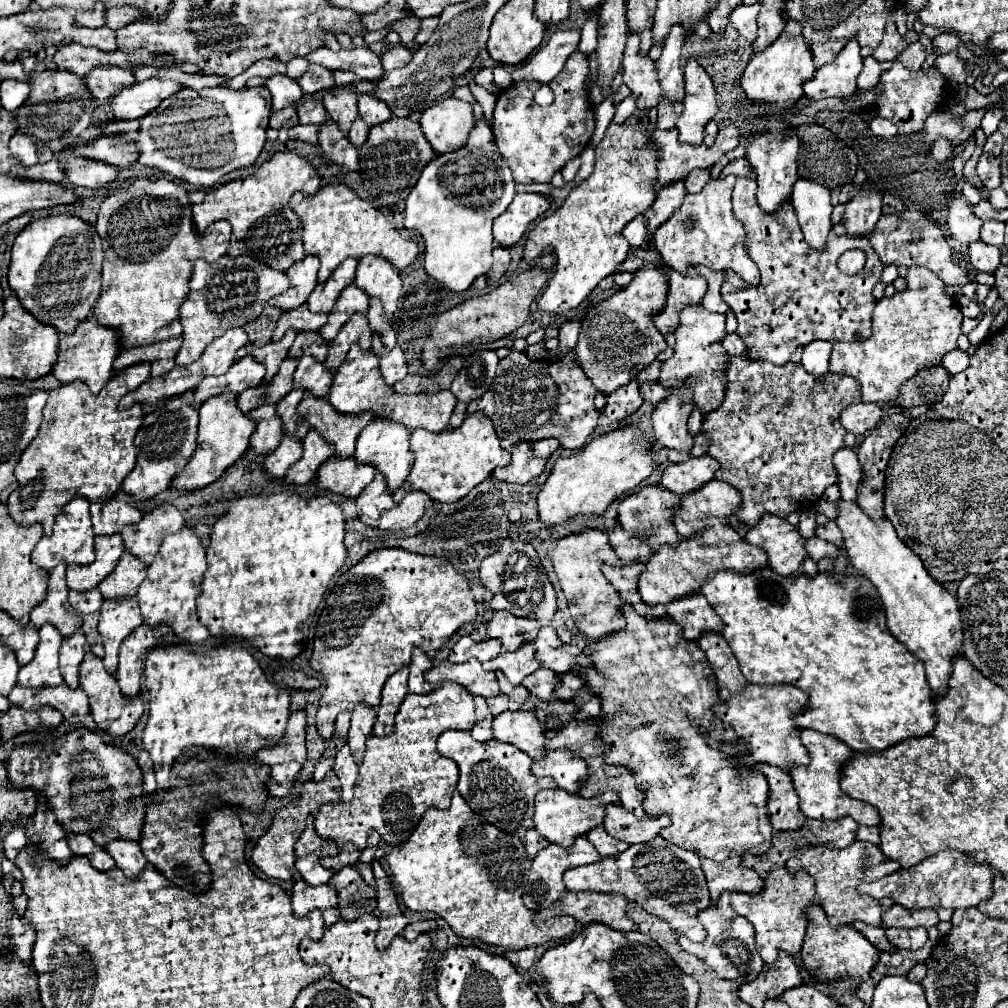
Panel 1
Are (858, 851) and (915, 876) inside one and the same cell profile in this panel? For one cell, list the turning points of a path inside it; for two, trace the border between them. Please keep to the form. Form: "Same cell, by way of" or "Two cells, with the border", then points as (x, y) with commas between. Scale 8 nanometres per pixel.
Two cells, with the border (895, 904), (890, 898), (874, 899), (869, 895), (861, 894), (857, 890), (857, 886), (861, 882), (872, 882), (881, 879), (901, 868)

